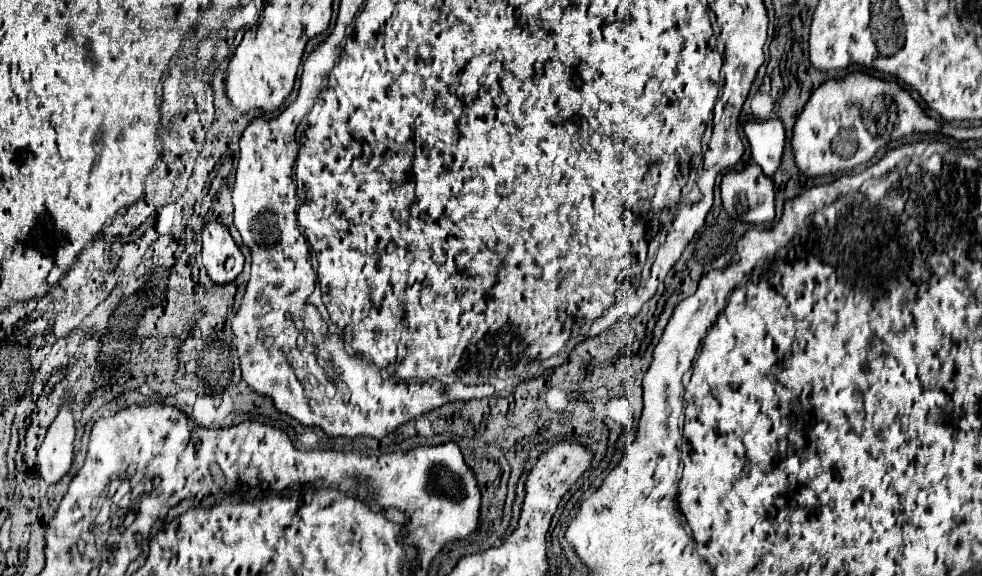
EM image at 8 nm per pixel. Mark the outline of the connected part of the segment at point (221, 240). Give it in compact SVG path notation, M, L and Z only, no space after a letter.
M207 222L201 230L203 238L203 266L213 282L227 284L243 270L243 252L231 238L227 226Z

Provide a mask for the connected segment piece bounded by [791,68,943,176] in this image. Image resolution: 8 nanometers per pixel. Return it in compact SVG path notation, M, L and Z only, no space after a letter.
M857 68L841 80L823 82L811 94L795 124L791 146L801 174L823 176L853 170L869 162L879 148L907 134L939 132L941 128L943 126L929 118L897 80L883 80L871 70Z

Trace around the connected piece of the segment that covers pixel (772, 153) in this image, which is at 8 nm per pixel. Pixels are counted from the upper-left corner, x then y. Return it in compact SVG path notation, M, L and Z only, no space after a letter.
M779 118L749 122L745 124L745 134L751 144L753 160L763 168L767 176L773 176L781 166L781 158L787 144L785 124Z

